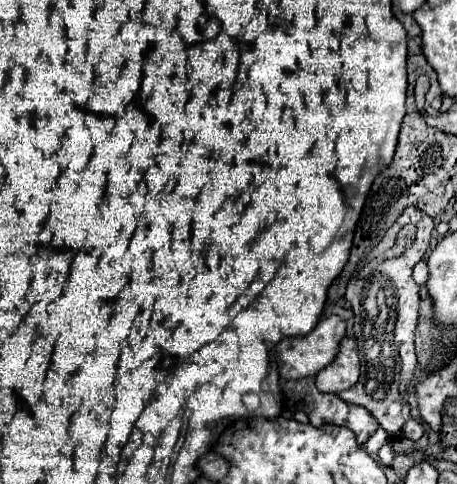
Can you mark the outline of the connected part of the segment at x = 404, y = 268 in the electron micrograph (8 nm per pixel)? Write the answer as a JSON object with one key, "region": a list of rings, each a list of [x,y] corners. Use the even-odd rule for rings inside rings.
{"region":[[[408,206],[400,214],[398,226],[404,224],[414,224],[418,228],[414,244],[398,258],[380,264],[368,278],[352,278],[348,282],[346,298],[354,310],[354,336],[358,342],[358,354],[362,358],[362,374],[350,390],[338,394],[348,404],[368,408],[392,440],[400,438],[402,428],[410,418],[408,392],[400,388],[400,382],[410,382],[416,374],[414,330],[420,296],[418,286],[412,280],[412,268],[420,258],[424,258],[434,232],[434,220],[414,206]]]}

